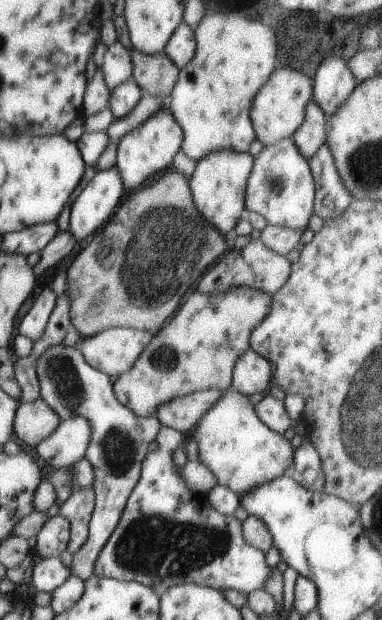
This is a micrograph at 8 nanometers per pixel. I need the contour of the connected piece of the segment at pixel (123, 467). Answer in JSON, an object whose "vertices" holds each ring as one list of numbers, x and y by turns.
{"vertices":[[56,343,37,356,35,371,42,400,62,418,78,415,89,421,90,440,85,457,92,465,95,507,89,522,89,535,80,551,73,553,72,575,83,581,93,575,98,553,114,532,124,507,140,480,141,466,148,446,162,426,156,415,138,416,114,394,110,378,86,362,78,348]]}

